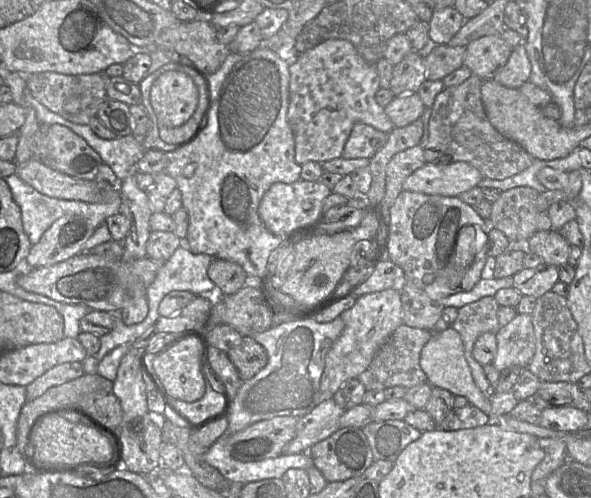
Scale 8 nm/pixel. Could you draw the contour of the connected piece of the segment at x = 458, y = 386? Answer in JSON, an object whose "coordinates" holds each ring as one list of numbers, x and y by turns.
{"coordinates":[[450,326,441,332,432,333,431,338,421,351,420,366,433,387,446,389,455,396,463,396,469,404,490,415,492,408,489,394,483,393,476,385,464,353,464,344,460,334]]}

